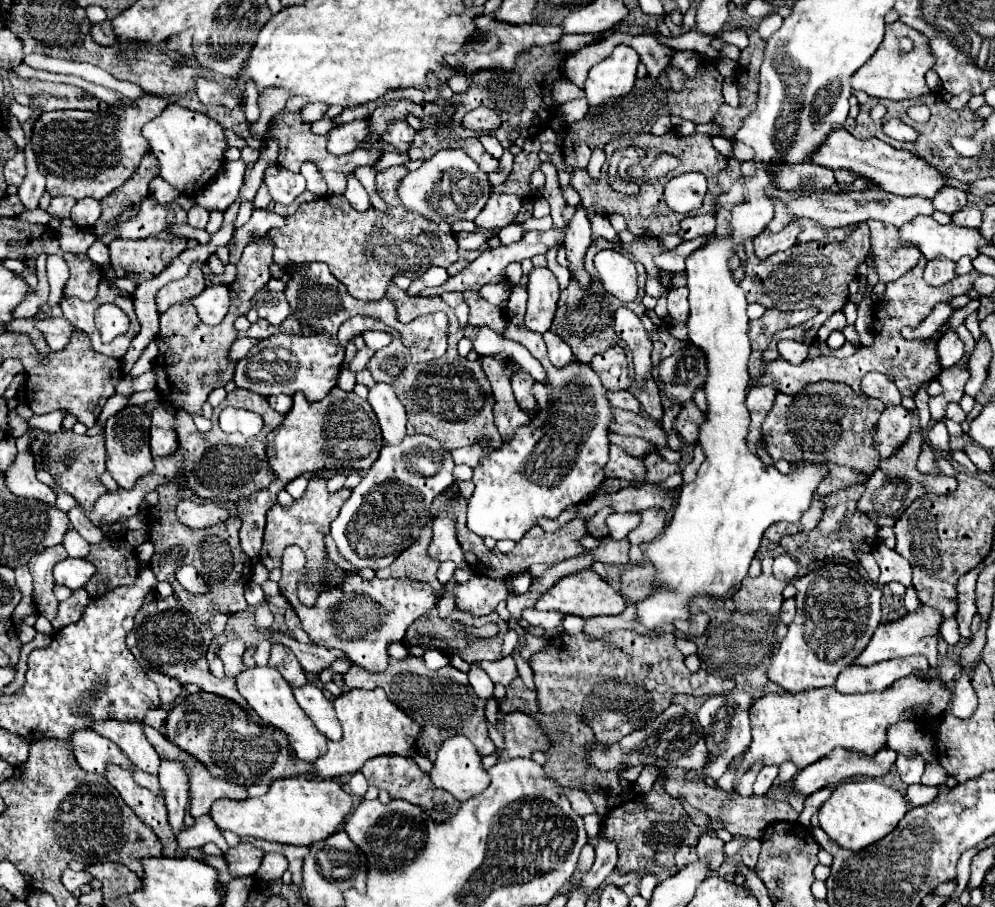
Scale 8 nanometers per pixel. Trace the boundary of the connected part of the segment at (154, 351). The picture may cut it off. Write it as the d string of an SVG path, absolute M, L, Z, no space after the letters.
M156 340L150 342L146 350L142 353L142 356L138 359L133 366L130 375L132 378L136 378L141 374L151 370L154 367L155 359L158 356L158 343Z

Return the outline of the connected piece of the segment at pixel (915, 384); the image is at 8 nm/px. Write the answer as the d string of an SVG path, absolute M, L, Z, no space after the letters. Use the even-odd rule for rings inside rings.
M922 256L918 260L918 264L912 270L908 270L900 280L886 284L886 290L884 290L882 298L878 302L874 302L874 306L872 306L872 318L874 318L872 320L872 334L874 334L874 340L872 340L870 346L862 346L852 358L844 358L844 360L836 360L836 358L808 358L806 364L802 364L802 366L792 366L790 362L784 362L780 358L780 360L768 362L766 364L766 374L762 378L758 378L758 380L752 380L750 386L776 382L780 392L784 392L784 394L798 394L804 386L808 386L812 382L830 380L830 382L844 382L852 390L856 390L856 394L862 394L860 380L864 378L864 374L868 374L868 372L882 372L882 374L888 374L888 376L894 378L894 384L898 386L902 396L914 396L924 382L930 382L930 380L938 378L942 368L940 368L940 362L938 362L936 346L928 346L928 342L924 342L924 340L906 340L900 334L902 326L916 328L930 314L934 304L952 300L956 296L962 296L966 290L972 288L974 280L978 276L978 272L972 270L970 274L956 276L956 280L950 280L948 284L930 286L922 278L926 262L928 260L924 260L924 256Z

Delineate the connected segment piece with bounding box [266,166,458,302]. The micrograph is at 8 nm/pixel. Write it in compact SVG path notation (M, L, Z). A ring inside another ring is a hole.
M392 166L376 174L376 192L386 202L386 212L368 208L366 212L356 212L344 196L320 196L318 200L304 202L296 214L286 218L286 226L270 230L266 238L274 242L276 248L284 248L290 262L310 264L324 262L330 272L348 288L348 292L358 300L380 300L394 274L402 270L408 278L416 278L432 266L448 268L458 260L458 246L454 232L446 222L418 220L416 214L404 210L398 200L398 184L408 174L406 166Z

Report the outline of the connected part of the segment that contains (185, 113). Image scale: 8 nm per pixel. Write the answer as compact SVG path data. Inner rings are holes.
M170 104L142 128L142 134L150 142L150 152L160 162L160 176L184 196L194 196L224 164L224 152L228 148L224 128L200 112Z

